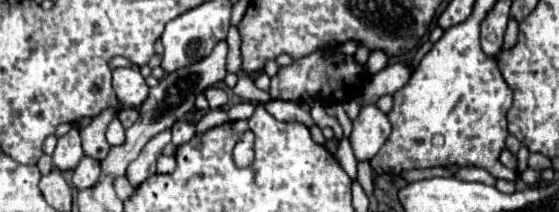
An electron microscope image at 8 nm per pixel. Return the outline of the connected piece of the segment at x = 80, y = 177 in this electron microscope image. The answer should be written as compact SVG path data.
M82 157L82 161L78 163L78 167L74 169L72 175L72 183L76 189L90 189L100 177L100 163L90 159L90 157Z

